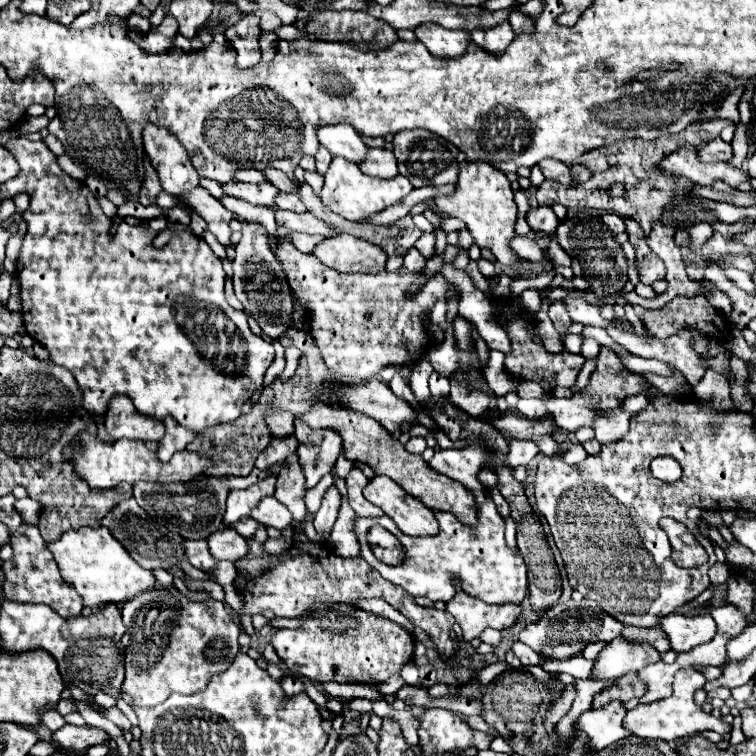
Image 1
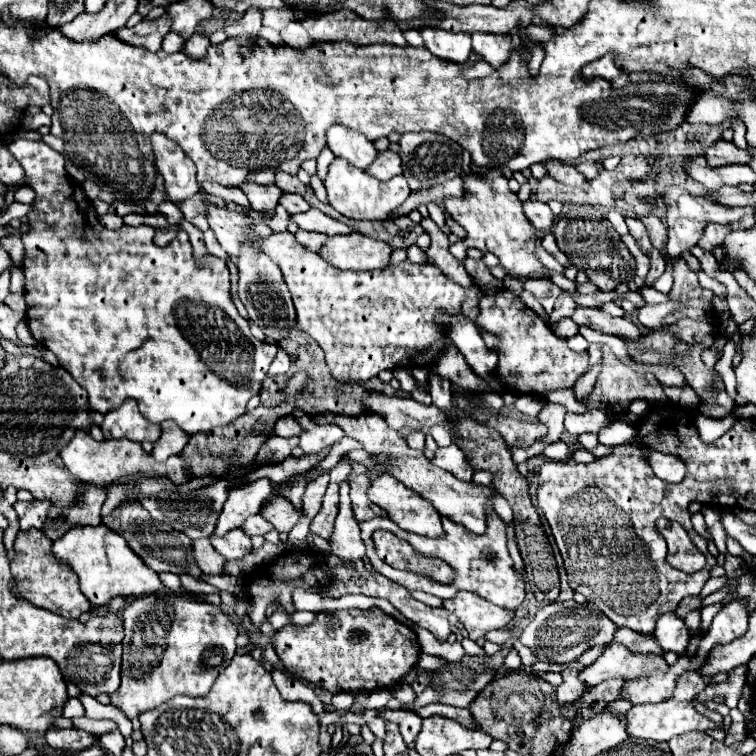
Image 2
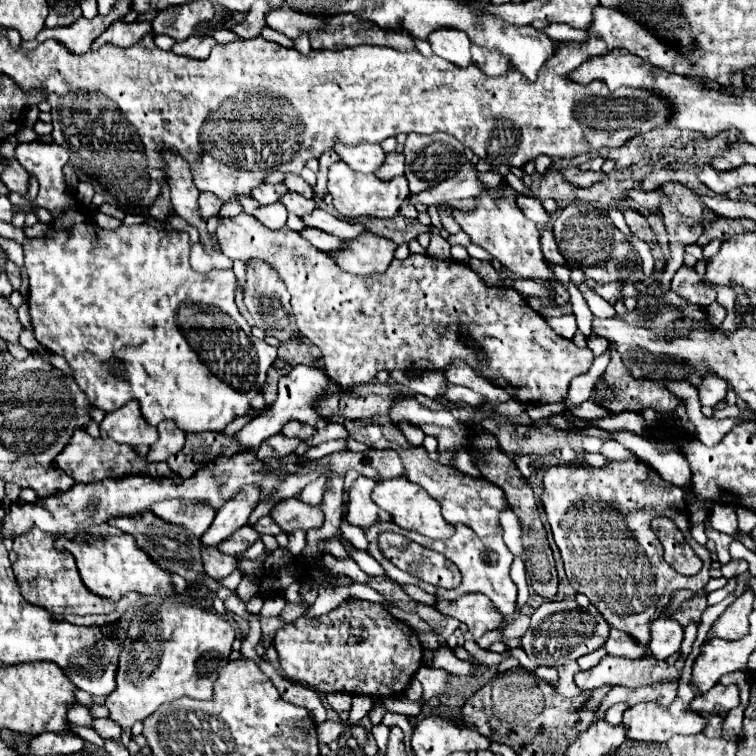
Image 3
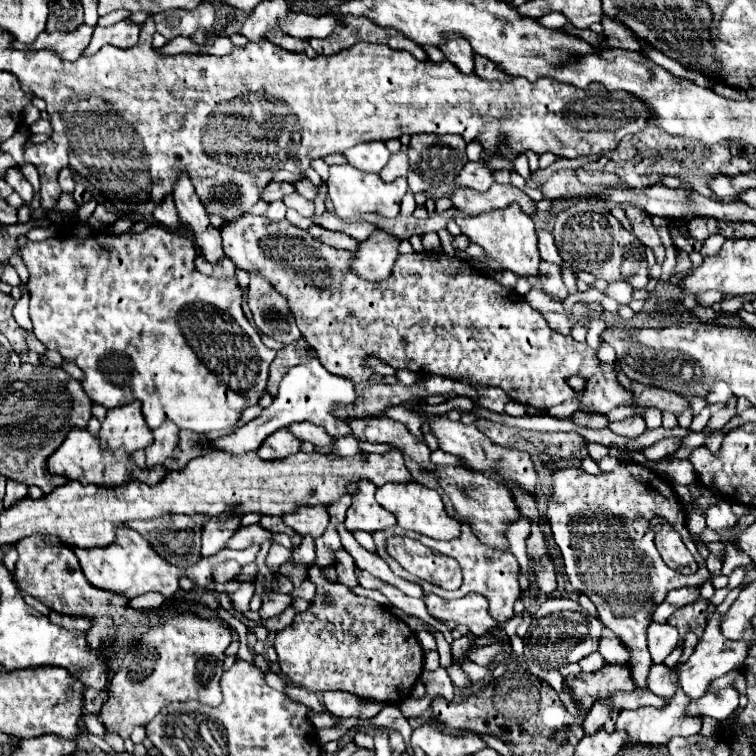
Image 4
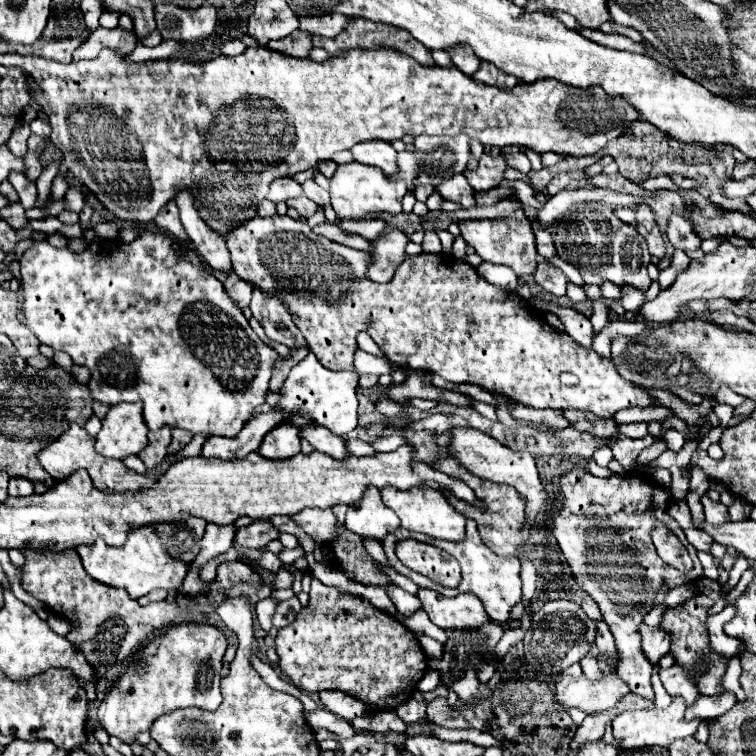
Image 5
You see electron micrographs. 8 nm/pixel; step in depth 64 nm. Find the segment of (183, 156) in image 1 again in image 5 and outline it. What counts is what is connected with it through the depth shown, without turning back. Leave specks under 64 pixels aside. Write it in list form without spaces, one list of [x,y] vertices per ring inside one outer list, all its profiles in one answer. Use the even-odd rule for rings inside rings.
[[[184,190],[180,196],[176,196],[176,204],[180,208],[180,220],[186,228],[186,234],[192,240],[196,252],[202,256],[202,260],[212,270],[230,272],[232,260],[230,260],[226,240],[222,236],[216,236],[216,232],[212,232],[206,226],[206,222],[200,220],[196,206],[194,206],[194,196],[190,194],[190,190]]]

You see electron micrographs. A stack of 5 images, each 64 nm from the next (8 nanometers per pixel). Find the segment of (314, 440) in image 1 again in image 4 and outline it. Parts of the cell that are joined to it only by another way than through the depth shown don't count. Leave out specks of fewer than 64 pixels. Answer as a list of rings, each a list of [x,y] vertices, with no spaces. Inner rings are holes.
[[[310,358],[308,362],[302,362],[288,370],[288,374],[280,382],[280,392],[276,394],[274,402],[262,410],[262,414],[250,422],[246,422],[238,431],[210,440],[208,448],[212,452],[228,452],[228,454],[246,454],[257,450],[264,440],[280,428],[288,427],[294,422],[308,421],[312,424],[322,424],[328,432],[332,432],[334,438],[350,436],[352,418],[340,418],[334,414],[336,408],[352,408],[356,404],[356,392],[352,378],[330,374],[318,358]]]

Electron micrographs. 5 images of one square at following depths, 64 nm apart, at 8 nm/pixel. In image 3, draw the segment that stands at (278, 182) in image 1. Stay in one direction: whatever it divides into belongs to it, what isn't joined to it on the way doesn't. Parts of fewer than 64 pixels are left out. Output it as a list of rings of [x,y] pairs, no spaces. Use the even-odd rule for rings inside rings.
[[[286,174],[284,184],[286,184],[292,192],[302,194],[304,198],[312,198],[312,186],[310,186],[310,184],[308,184],[302,176],[296,176],[296,174]]]

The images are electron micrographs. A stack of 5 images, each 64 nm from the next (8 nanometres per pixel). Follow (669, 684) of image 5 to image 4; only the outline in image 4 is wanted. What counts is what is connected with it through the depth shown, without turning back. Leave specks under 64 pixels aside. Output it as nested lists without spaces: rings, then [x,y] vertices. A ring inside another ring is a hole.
[[[714,612],[714,614],[708,616],[704,638],[698,642],[698,646],[696,646],[694,654],[690,656],[690,660],[684,662],[684,664],[680,664],[680,666],[676,668],[676,676],[678,676],[676,686],[682,688],[684,694],[690,696],[690,700],[696,700],[696,698],[704,696],[712,680],[724,676],[724,674],[730,672],[732,668],[742,668],[744,656],[746,656],[746,652],[748,652],[750,646],[752,646],[752,642],[732,641],[724,638],[724,634],[720,632],[720,622],[722,622],[722,614],[716,614],[716,612]]]

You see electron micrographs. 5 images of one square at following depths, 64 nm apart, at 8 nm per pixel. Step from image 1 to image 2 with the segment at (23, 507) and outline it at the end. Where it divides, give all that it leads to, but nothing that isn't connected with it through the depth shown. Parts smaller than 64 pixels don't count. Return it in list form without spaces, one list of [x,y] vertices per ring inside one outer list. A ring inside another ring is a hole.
[[[34,500],[34,502],[18,502],[16,512],[18,512],[18,522],[20,522],[20,530],[30,530],[32,526],[38,530],[44,530],[46,522],[48,522],[48,510],[54,504],[50,500]]]

